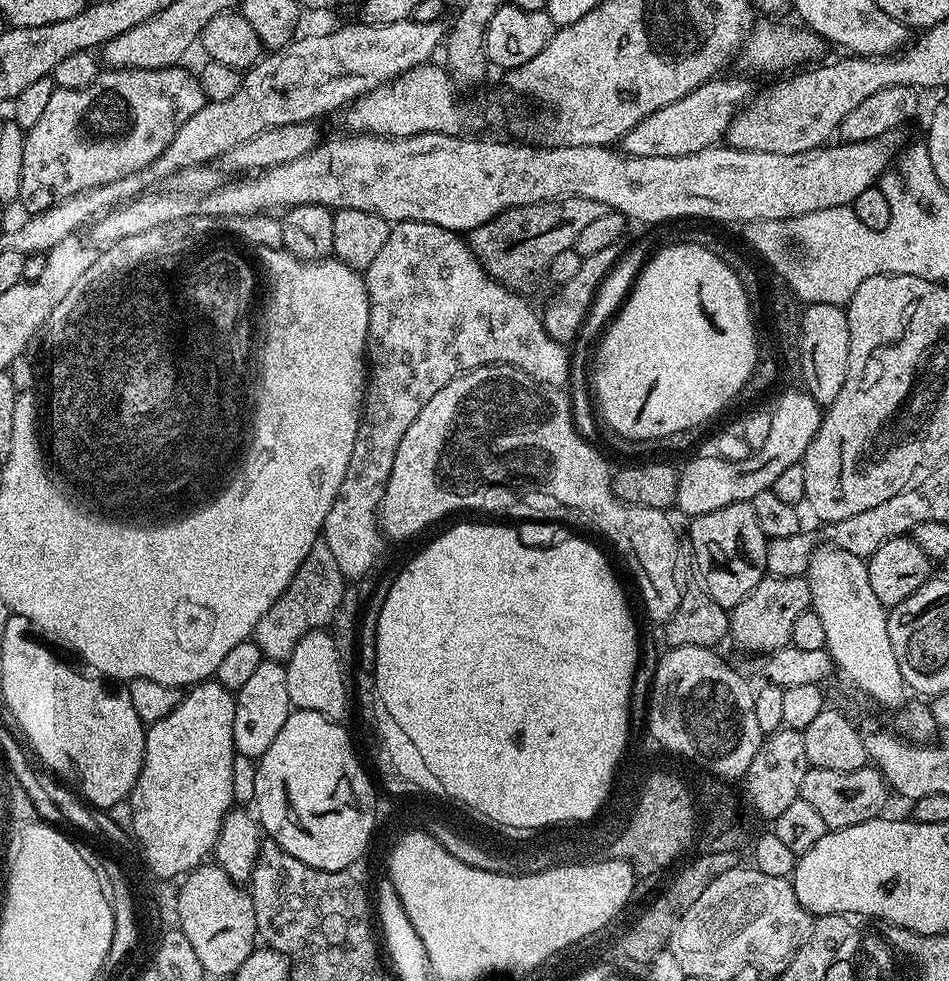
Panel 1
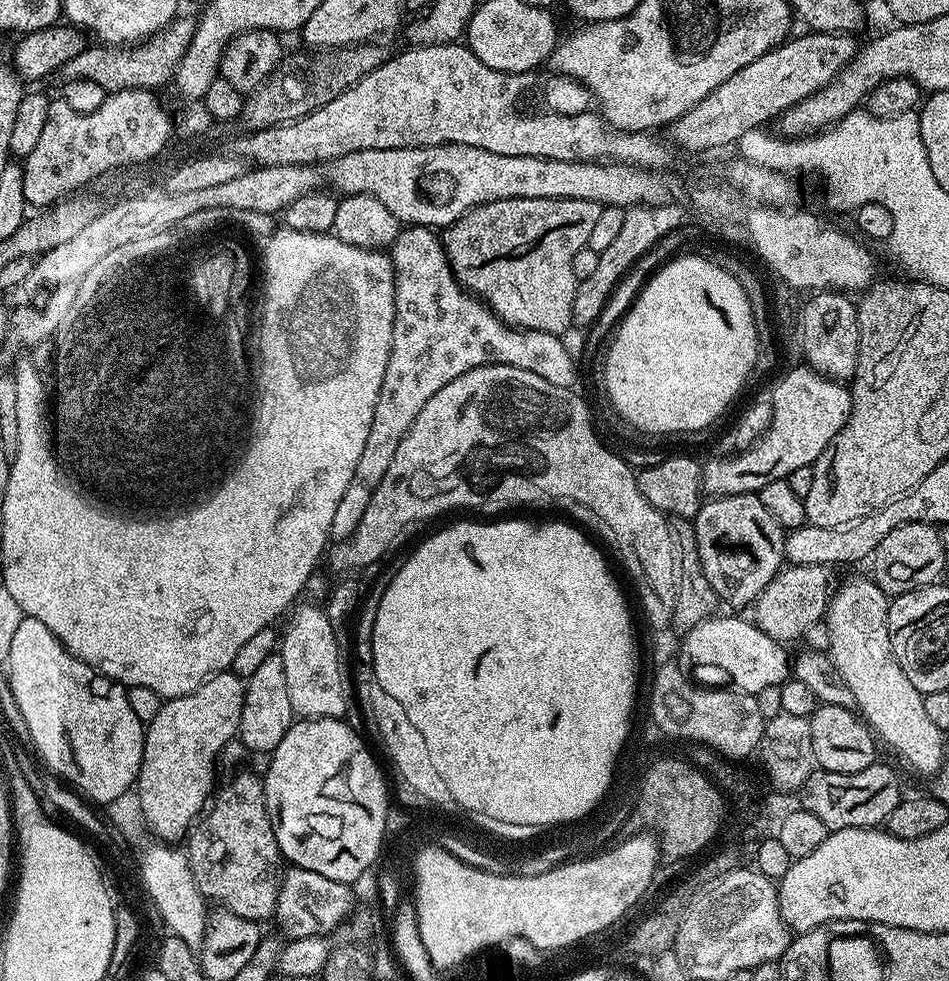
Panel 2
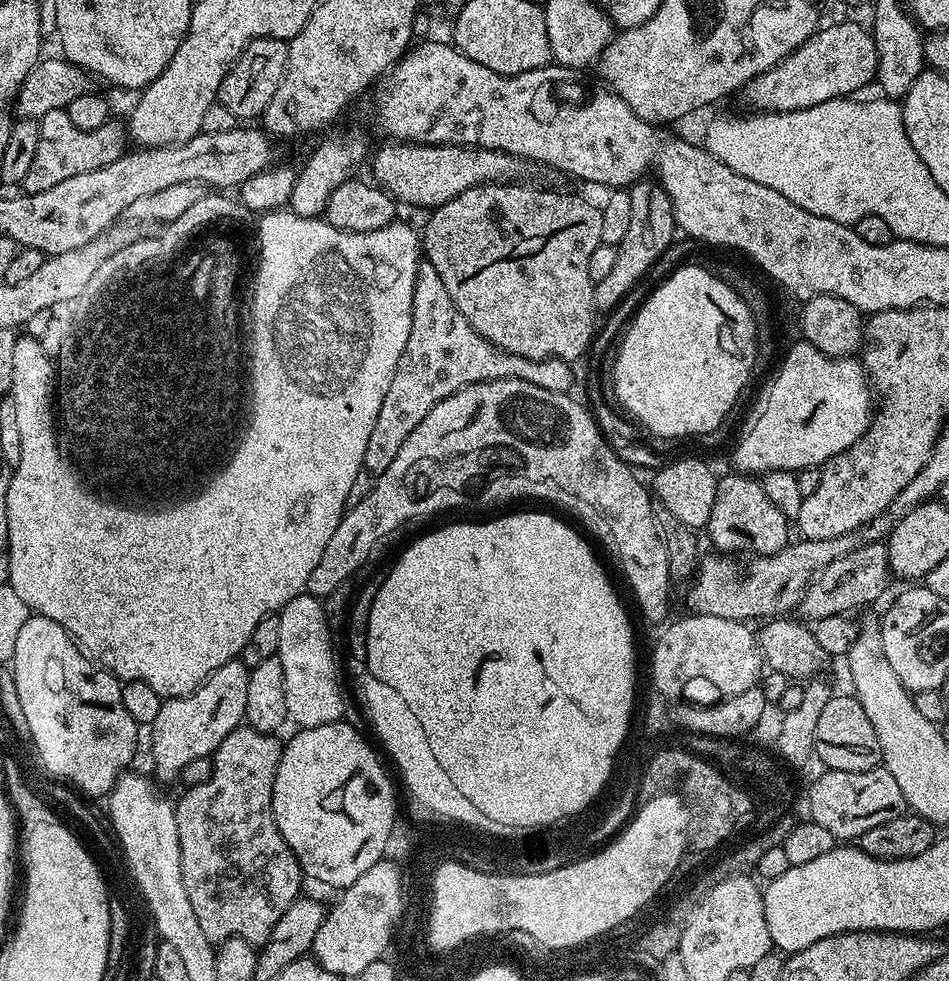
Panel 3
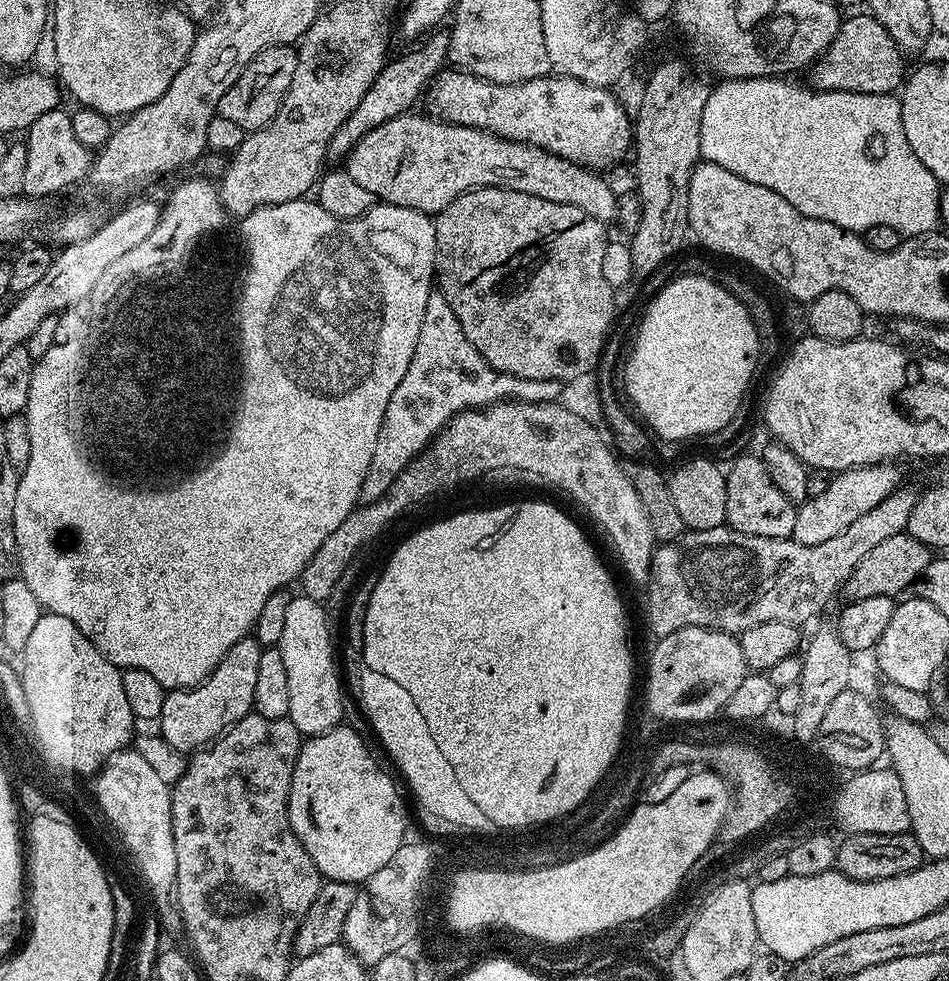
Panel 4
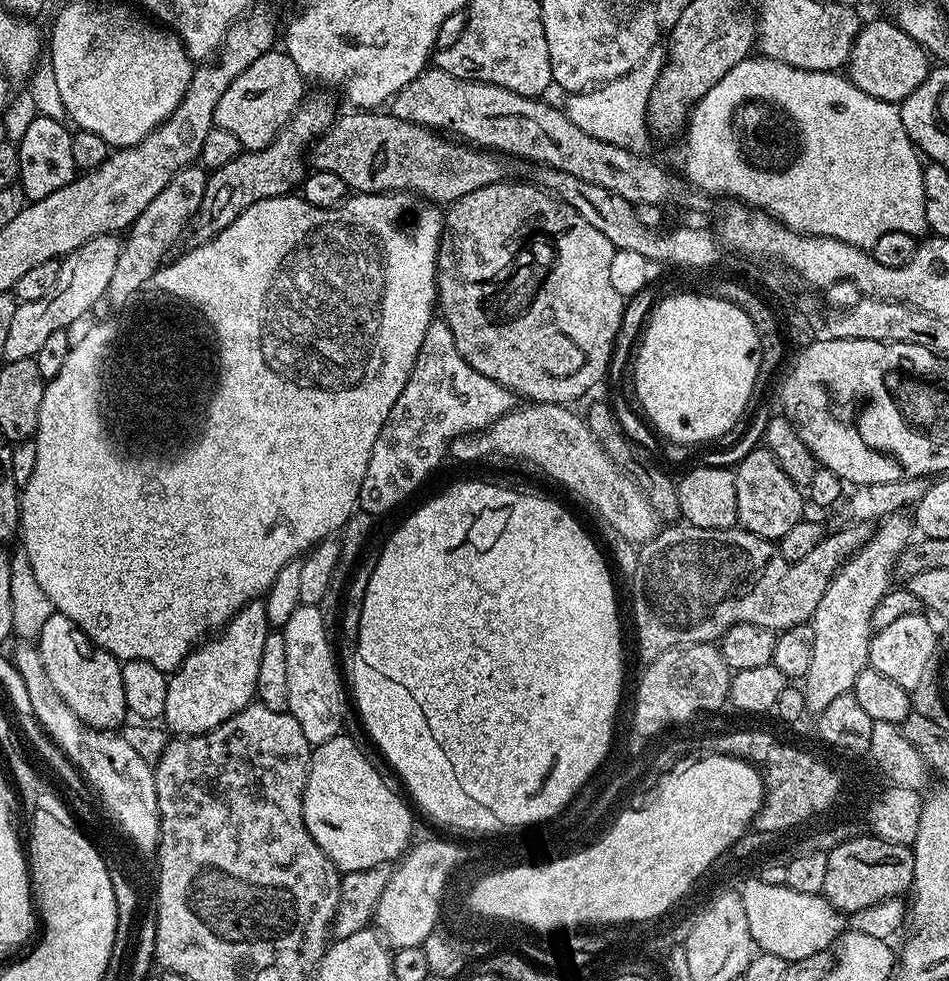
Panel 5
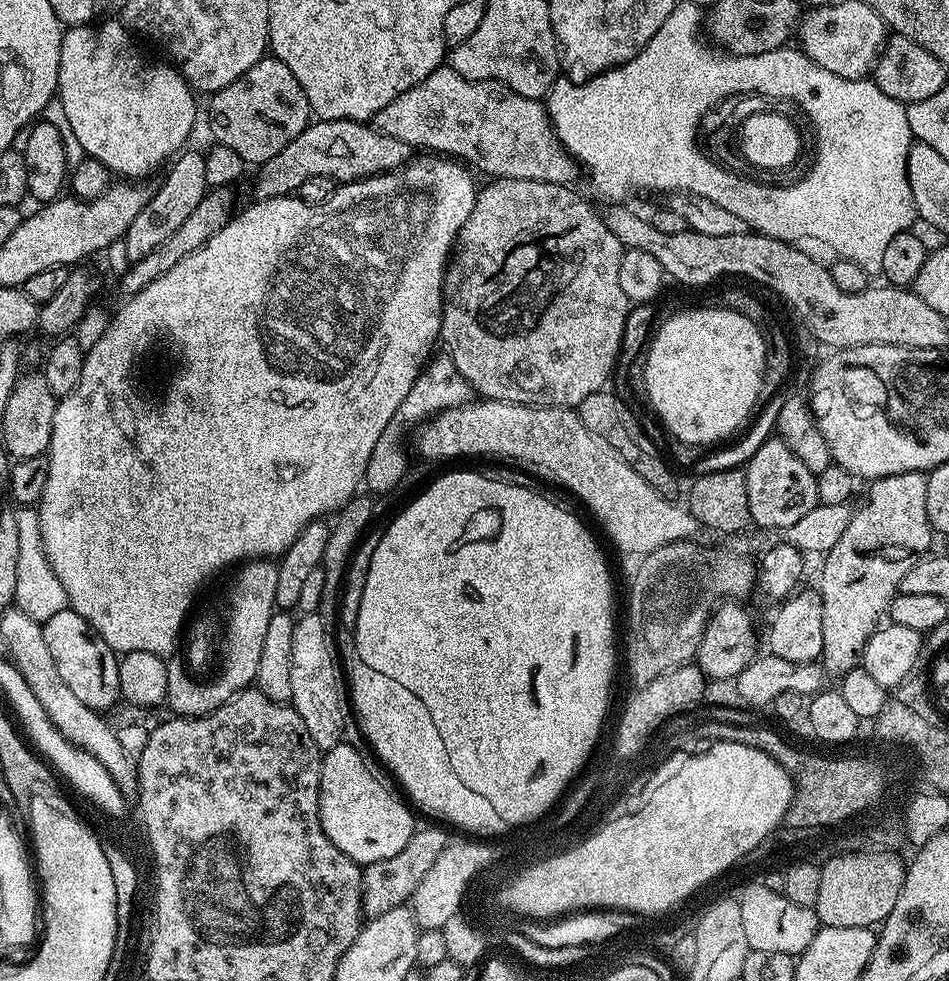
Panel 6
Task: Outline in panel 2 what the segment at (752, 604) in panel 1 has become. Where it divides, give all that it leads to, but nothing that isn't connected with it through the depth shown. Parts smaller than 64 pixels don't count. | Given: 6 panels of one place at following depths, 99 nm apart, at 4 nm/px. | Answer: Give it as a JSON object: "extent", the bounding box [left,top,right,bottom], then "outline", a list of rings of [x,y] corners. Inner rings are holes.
{"extent":[754,564,833,642],"outline":[[[793,564],[781,567],[780,571],[776,573],[776,577],[764,587],[762,594],[754,602],[754,609],[756,608],[754,623],[756,627],[761,628],[766,634],[770,634],[770,638],[781,642],[799,641],[804,632],[810,630],[810,626],[821,623],[825,619],[830,599],[828,583],[832,580],[832,572],[833,569],[826,564]]]}

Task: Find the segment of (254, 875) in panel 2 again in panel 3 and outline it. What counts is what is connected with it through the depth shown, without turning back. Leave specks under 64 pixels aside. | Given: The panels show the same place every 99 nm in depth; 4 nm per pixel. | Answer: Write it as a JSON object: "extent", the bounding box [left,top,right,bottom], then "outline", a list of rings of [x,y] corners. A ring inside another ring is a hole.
{"extent":[175,726,302,946],"outline":[[[241,726],[233,730],[228,737],[212,753],[212,773],[206,782],[191,785],[187,789],[188,793],[179,801],[175,801],[176,825],[178,826],[178,846],[180,847],[180,865],[182,866],[182,882],[186,886],[186,898],[190,898],[190,906],[194,906],[194,915],[198,917],[198,926],[210,938],[213,945],[219,946],[226,940],[239,938],[249,940],[253,946],[260,946],[271,937],[274,926],[278,926],[278,920],[286,910],[301,895],[300,880],[302,873],[300,863],[296,855],[286,846],[286,838],[278,830],[274,822],[274,810],[272,809],[272,799],[274,798],[274,778],[280,762],[280,753],[282,751],[281,741],[276,741],[277,737],[270,732],[259,732],[247,726]]]}

